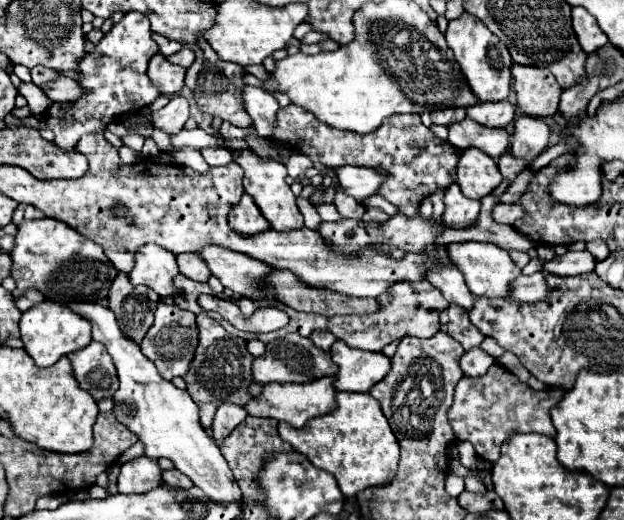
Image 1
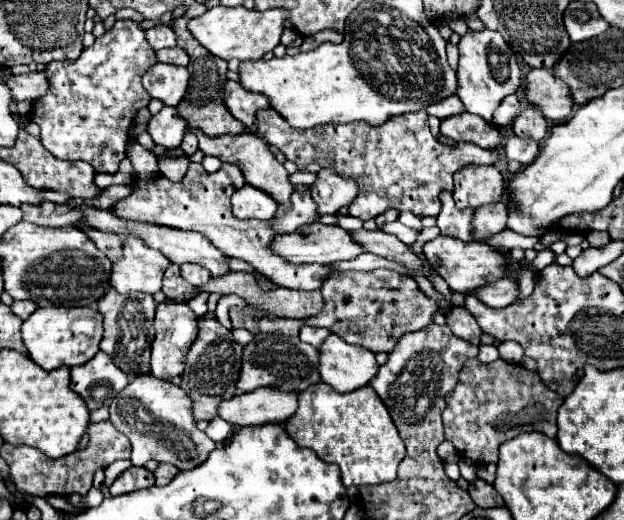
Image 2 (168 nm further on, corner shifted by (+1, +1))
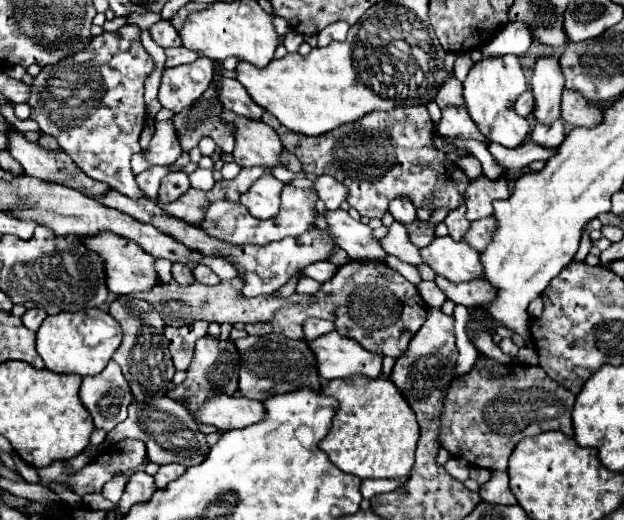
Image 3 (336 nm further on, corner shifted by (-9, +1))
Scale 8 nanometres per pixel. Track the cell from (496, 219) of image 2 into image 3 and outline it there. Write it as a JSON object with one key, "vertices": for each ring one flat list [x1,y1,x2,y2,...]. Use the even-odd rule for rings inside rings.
{"vertices":[[489,216,489,218,483,218,479,222,473,222,471,228,467,230,467,236,463,236,463,240,469,246,473,246,477,252,483,252,487,248,487,244,491,242,493,230,495,230,495,218]]}

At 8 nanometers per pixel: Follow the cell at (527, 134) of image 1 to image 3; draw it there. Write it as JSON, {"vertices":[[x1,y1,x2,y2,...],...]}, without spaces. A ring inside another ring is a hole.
{"vertices":[[541,56,535,64,531,90,535,94,533,118,543,124,551,124,561,116,561,92,563,74,559,70,559,60,555,56]]}

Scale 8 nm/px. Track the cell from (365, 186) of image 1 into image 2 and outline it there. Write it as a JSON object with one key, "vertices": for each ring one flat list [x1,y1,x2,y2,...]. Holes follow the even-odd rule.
{"vertices":[[329,168,317,174,311,186,311,198,317,204,319,214,335,214,343,206,349,206,357,196,357,182,351,178,341,178]]}

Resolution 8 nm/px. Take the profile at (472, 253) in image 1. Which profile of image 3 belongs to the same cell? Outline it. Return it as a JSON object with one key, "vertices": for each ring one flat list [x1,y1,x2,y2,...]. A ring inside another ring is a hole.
{"vertices":[[451,236,435,238,421,250,421,258,435,274,441,274,451,282,467,282,483,276,479,252,463,240,455,242]]}

